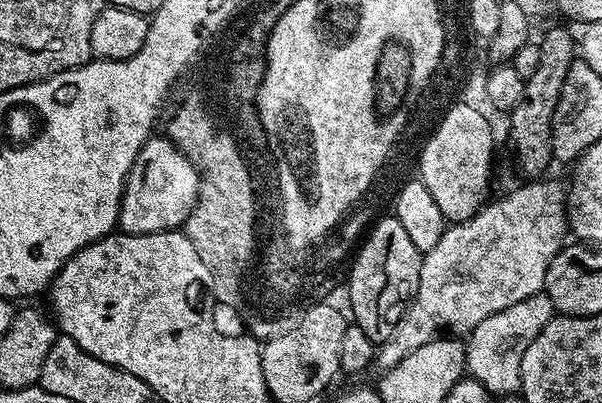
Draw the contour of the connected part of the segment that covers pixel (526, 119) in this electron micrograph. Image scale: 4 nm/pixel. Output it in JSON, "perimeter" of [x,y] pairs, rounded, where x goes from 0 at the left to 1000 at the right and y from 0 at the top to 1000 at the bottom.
{"perimeter":[[[915,67],[894,99],[895,149],[892,171],[885,171],[885,191],[879,191],[869,211],[865,251],[846,280],[849,295],[849,375],[855,382],[855,404],[869,439],[895,439],[904,432],[914,404],[915,313],[919,280],[925,270],[925,251],[932,241],[932,221],[939,211],[939,191],[945,181],[945,161],[958,154],[958,97],[935,67]]]}

